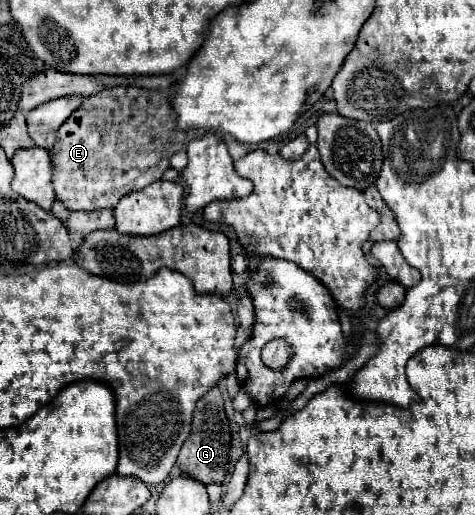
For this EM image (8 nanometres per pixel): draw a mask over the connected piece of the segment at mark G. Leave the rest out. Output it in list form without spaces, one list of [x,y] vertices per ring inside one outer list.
[[[215,386],[211,388],[195,406],[193,422],[191,422],[191,436],[183,444],[177,466],[181,472],[193,476],[195,480],[209,484],[209,482],[225,482],[227,478],[227,464],[229,464],[229,424],[223,408],[221,390]]]

